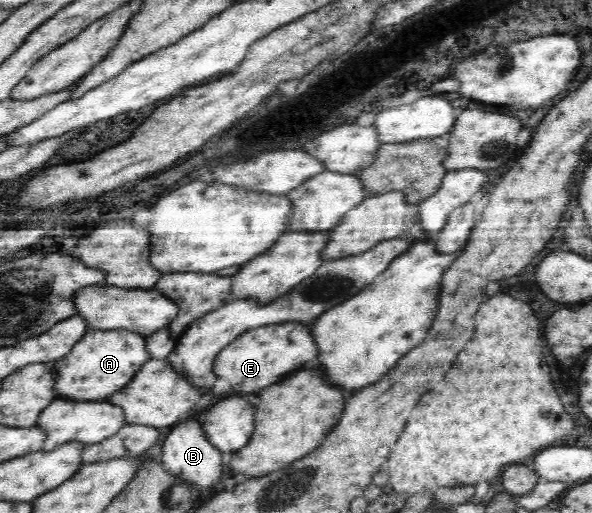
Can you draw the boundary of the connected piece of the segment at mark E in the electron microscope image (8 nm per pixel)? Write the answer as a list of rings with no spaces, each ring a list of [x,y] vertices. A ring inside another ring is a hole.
[[[300,323],[266,325],[241,333],[230,345],[219,350],[215,359],[212,373],[224,377],[236,391],[252,393],[280,381],[286,373],[304,369],[306,363],[314,361],[314,339],[310,337],[310,329]]]

